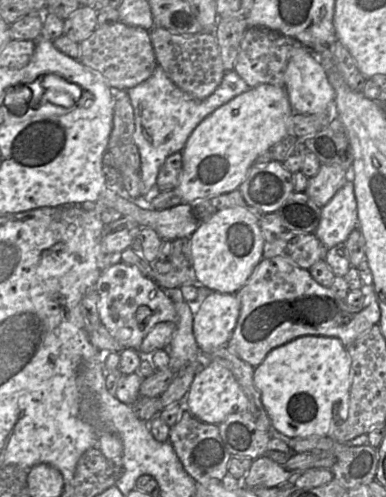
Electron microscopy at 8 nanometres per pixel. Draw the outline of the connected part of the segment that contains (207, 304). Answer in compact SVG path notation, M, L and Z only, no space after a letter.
M211 291L208 296L198 304L194 304L193 332L199 350L202 353L211 353L224 347L229 342L240 314L240 301L236 294L226 294Z

